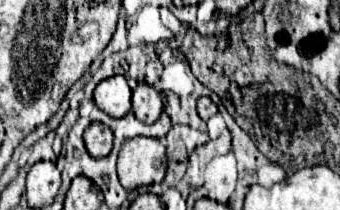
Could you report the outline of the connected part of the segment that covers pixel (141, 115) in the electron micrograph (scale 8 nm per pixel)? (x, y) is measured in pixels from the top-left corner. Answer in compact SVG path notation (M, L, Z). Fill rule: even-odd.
M139 82L133 90L133 112L137 120L145 124L153 124L163 112L163 96L153 86Z

